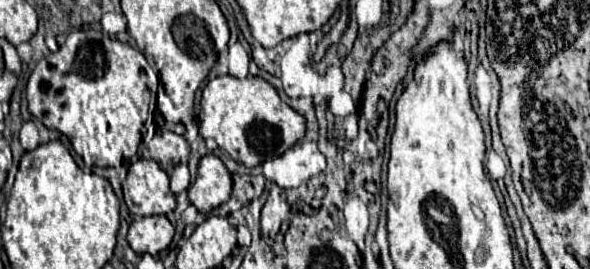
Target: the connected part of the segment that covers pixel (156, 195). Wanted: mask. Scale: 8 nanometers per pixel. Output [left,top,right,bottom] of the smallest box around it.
[123,160,175,216]

